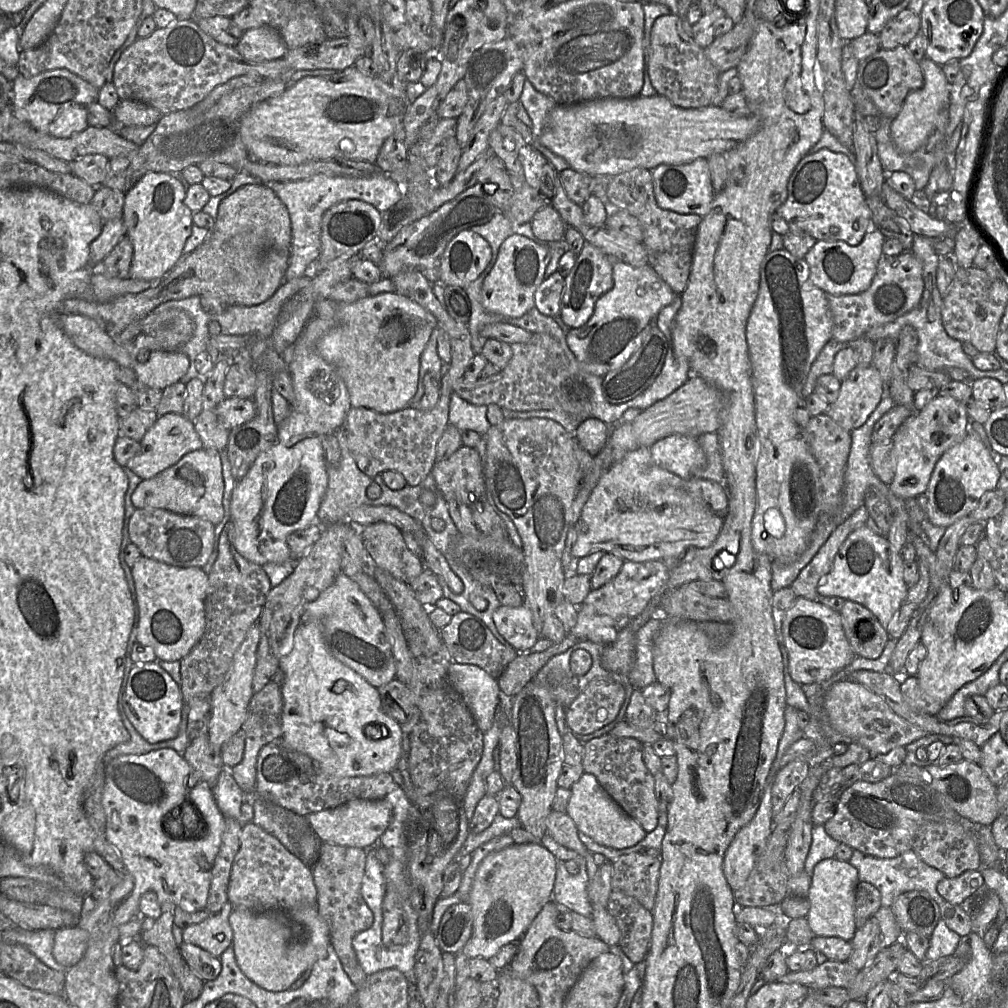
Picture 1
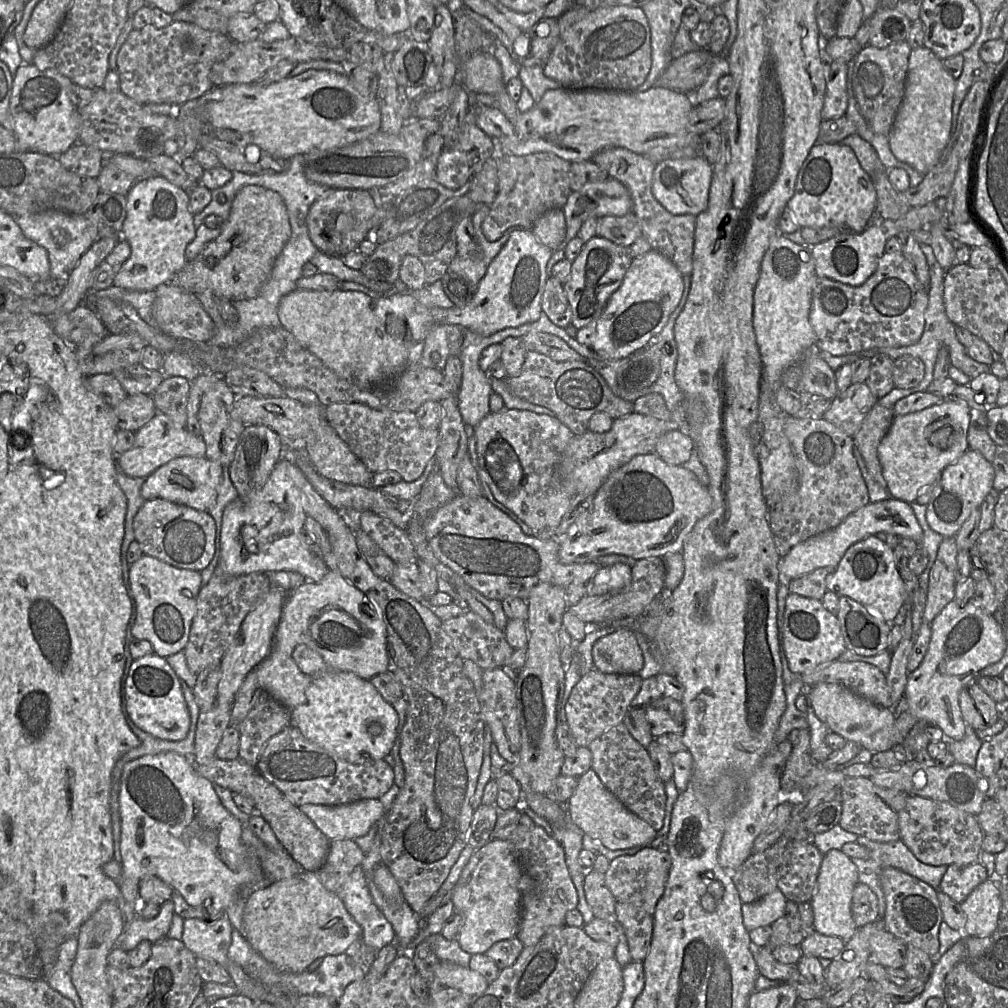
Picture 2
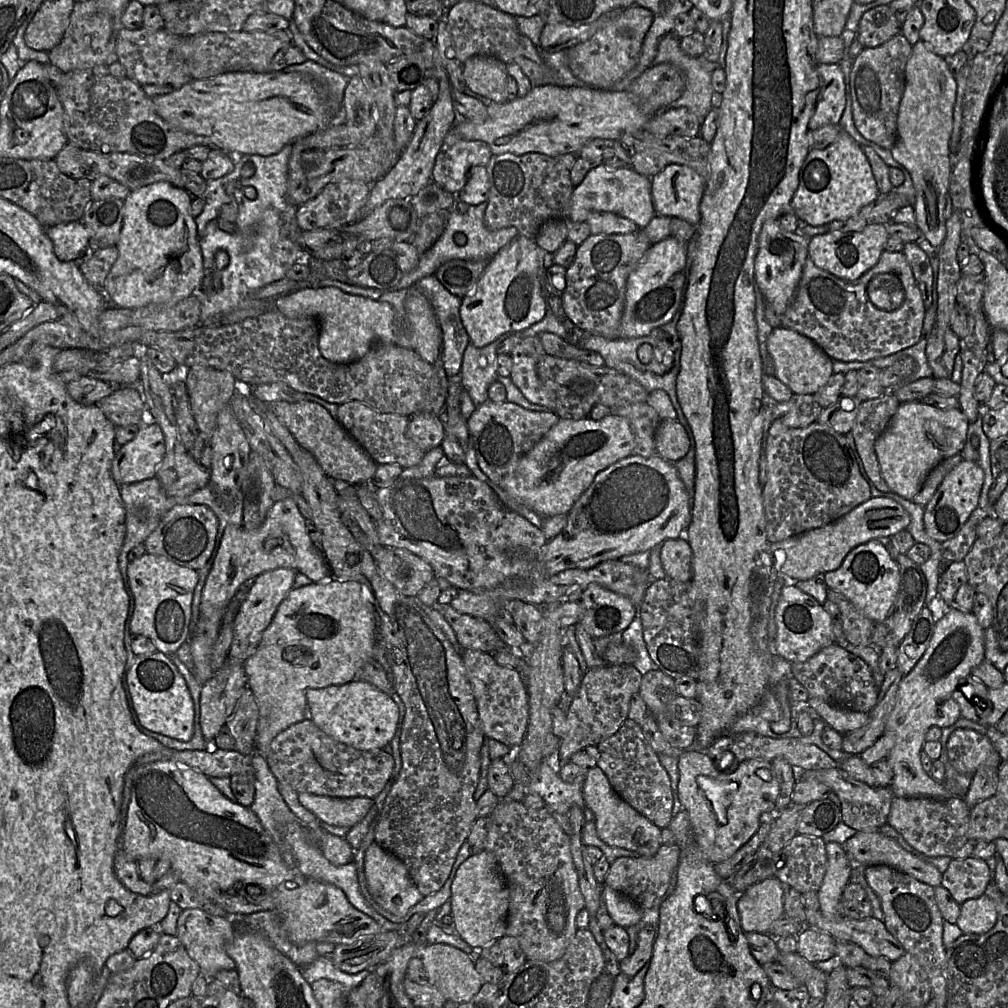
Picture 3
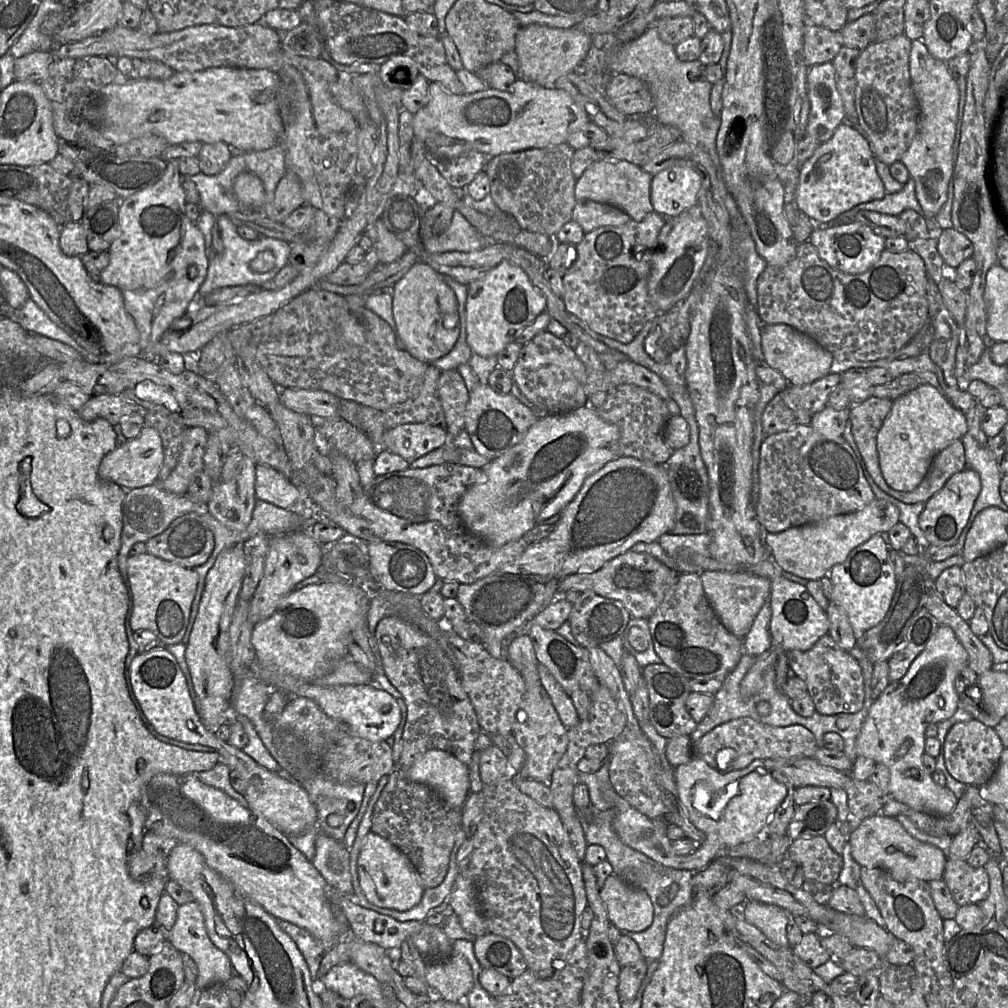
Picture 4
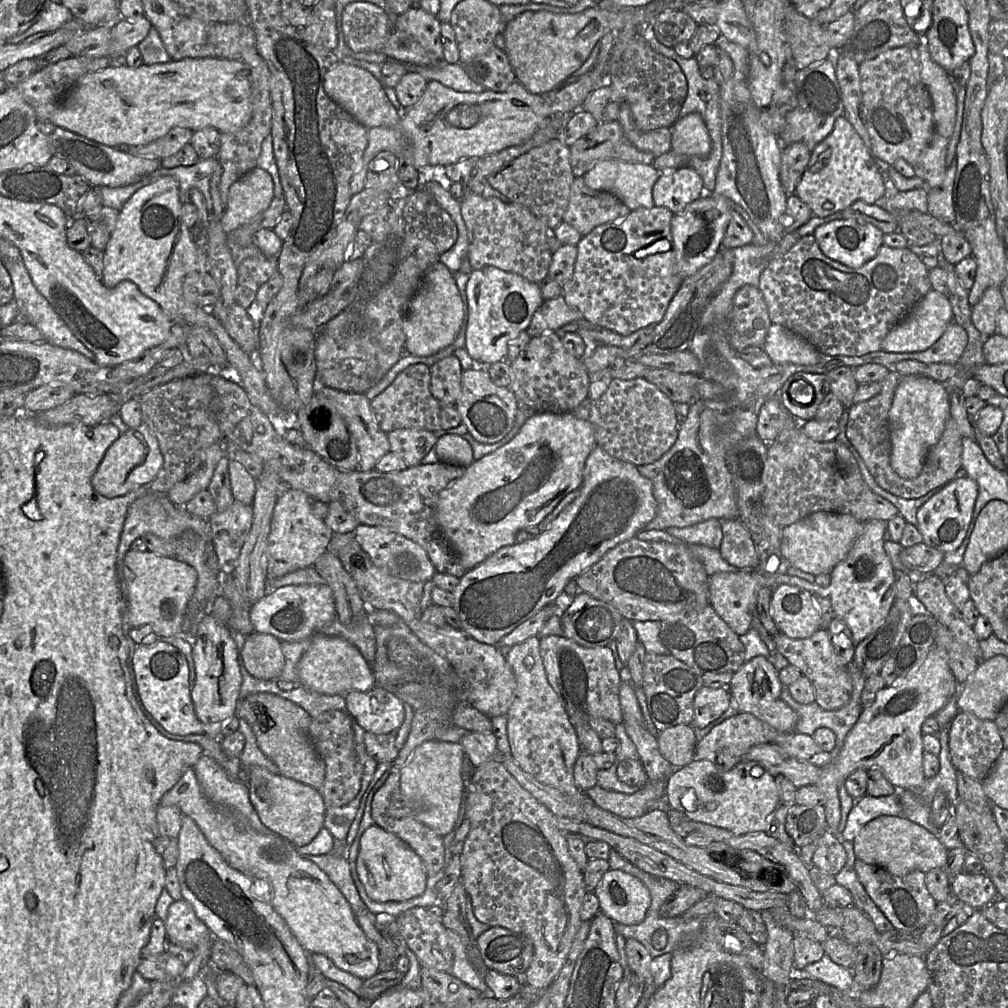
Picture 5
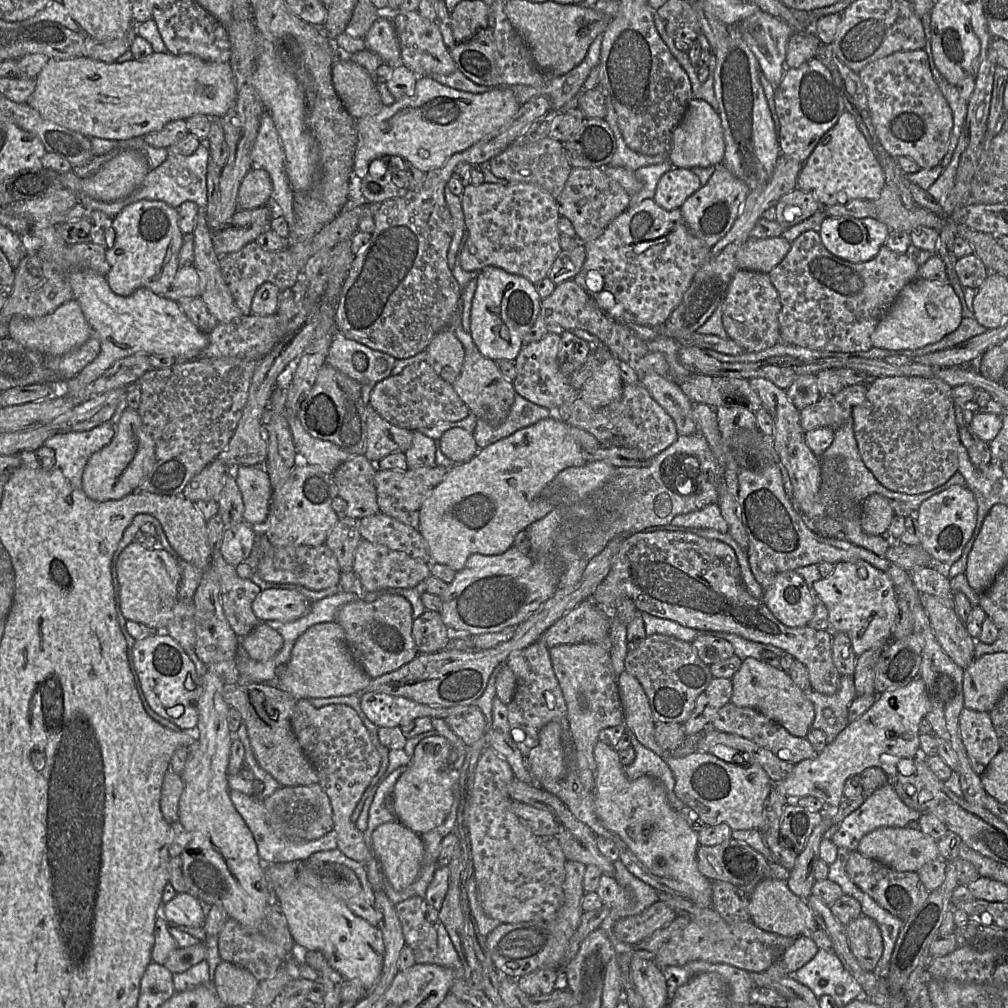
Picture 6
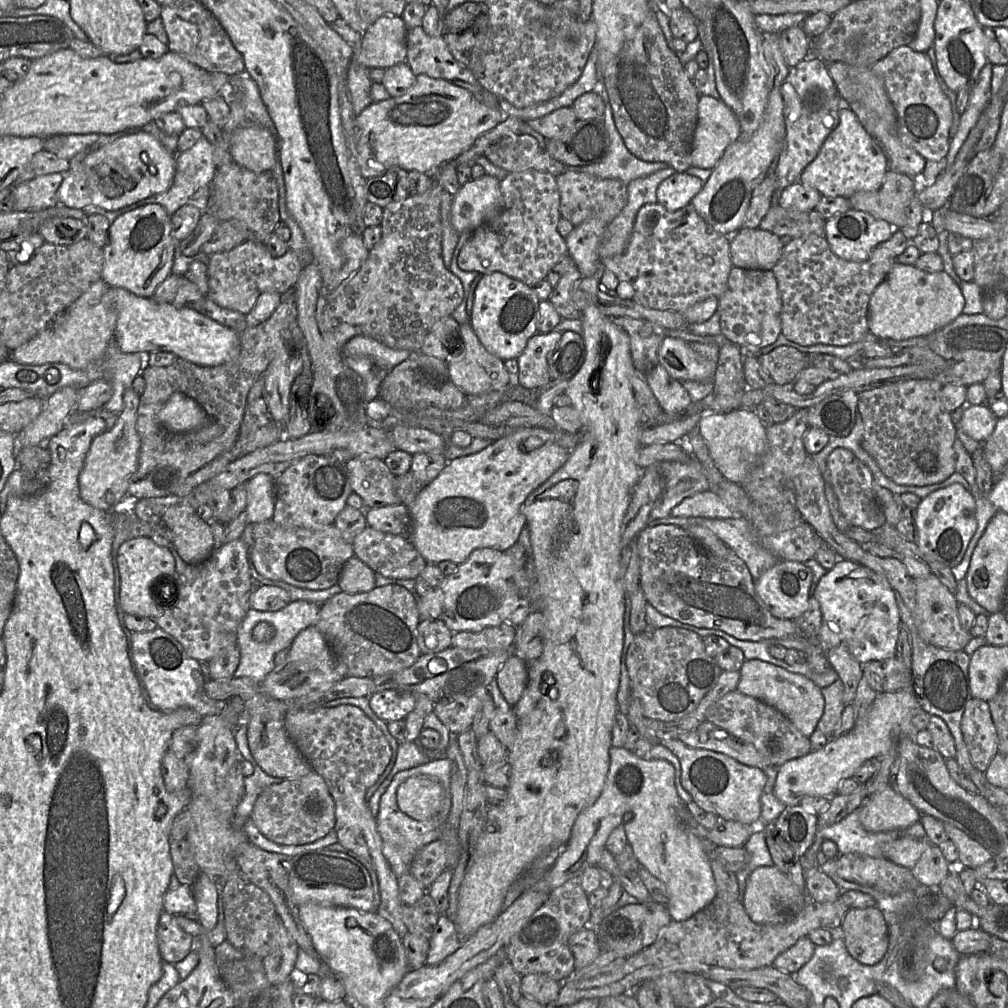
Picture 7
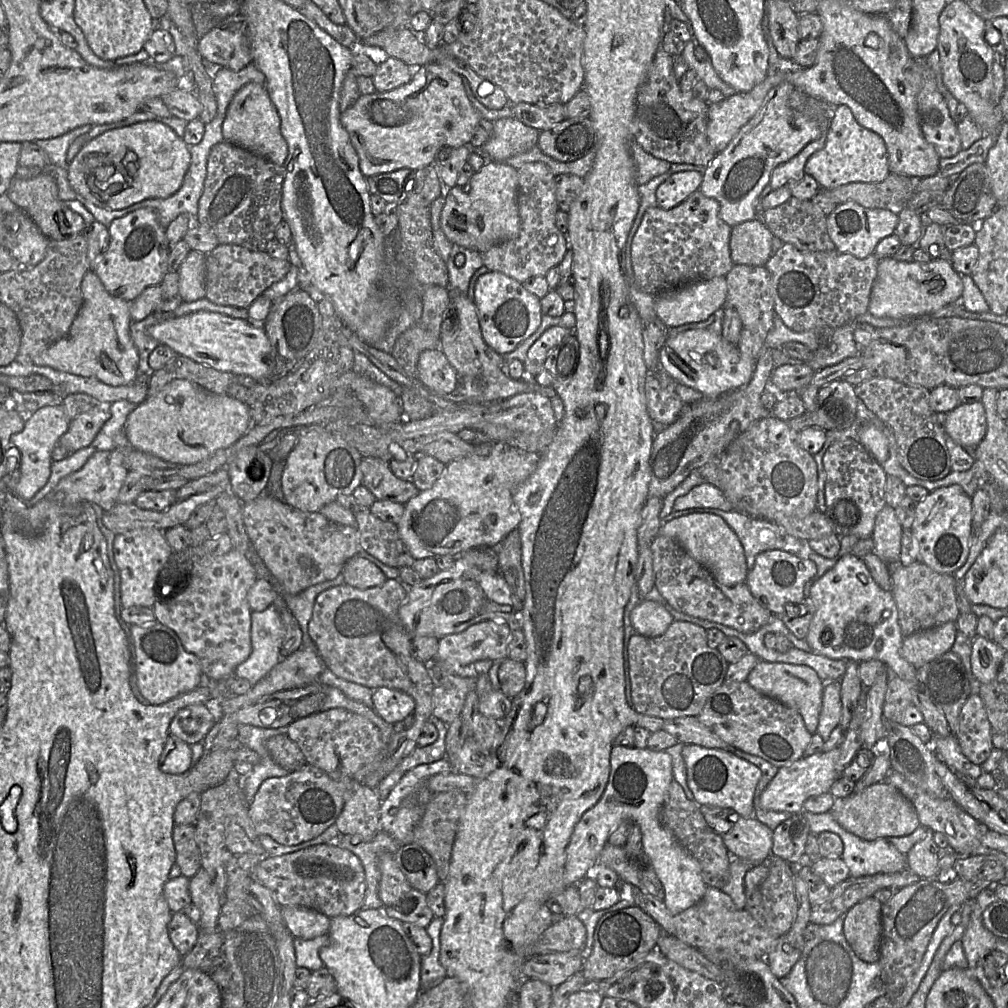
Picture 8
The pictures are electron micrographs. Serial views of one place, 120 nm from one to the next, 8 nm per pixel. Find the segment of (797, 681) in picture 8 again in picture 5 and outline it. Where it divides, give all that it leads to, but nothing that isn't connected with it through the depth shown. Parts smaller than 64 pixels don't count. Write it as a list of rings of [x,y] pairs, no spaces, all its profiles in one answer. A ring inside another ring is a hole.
[[[756,656],[745,662],[743,666],[733,674],[729,683],[729,692],[737,704],[740,713],[750,713],[761,721],[781,733],[796,732],[798,721],[797,713],[791,709],[782,699],[783,685],[779,679],[779,671],[763,656]]]

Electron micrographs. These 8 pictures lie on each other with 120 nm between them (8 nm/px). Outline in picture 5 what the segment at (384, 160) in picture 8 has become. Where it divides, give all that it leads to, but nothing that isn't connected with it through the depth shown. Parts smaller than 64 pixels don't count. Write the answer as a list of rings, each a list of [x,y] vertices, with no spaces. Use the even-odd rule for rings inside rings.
[[[518,80],[505,92],[484,90],[481,93],[457,92],[437,81],[430,81],[420,100],[401,111],[396,126],[368,129],[368,144],[350,181],[350,192],[353,196],[365,189],[369,164],[381,151],[389,151],[396,158],[409,158],[422,174],[431,177],[461,160],[479,159],[524,143],[549,117],[542,95],[529,93]]]

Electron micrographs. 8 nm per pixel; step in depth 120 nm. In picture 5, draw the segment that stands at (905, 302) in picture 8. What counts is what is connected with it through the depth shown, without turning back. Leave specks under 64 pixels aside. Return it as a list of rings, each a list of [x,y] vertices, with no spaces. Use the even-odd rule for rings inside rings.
[[[931,289],[907,316],[889,331],[882,342],[882,350],[892,353],[924,351],[940,339],[951,322],[953,310],[948,297]]]

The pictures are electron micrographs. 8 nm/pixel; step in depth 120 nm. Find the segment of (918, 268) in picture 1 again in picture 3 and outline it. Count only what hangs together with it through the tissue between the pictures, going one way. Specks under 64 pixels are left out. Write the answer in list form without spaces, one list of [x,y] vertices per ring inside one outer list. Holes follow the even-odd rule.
[[[884,250],[877,264],[854,281],[845,281],[817,267],[810,257],[803,266],[795,296],[785,313],[778,316],[769,304],[765,317],[773,327],[783,326],[811,339],[831,359],[843,362],[866,361],[896,353],[918,343],[926,308],[912,268],[903,251]]]

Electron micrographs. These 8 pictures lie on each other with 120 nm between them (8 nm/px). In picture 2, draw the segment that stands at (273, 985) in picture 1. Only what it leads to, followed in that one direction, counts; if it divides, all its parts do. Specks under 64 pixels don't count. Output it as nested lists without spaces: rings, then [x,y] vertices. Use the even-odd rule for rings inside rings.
[[[312,871],[256,888],[244,904],[243,923],[245,938],[256,952],[277,969],[294,973],[305,971],[318,958],[342,954],[361,943],[362,927],[348,912],[343,900],[327,890]]]

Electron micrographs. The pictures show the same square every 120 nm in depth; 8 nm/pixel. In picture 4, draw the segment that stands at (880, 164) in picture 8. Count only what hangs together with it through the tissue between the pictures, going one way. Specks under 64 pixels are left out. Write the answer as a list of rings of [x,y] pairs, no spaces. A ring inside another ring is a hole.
[[[845,119],[832,137],[821,143],[801,166],[794,199],[797,207],[809,218],[827,223],[859,204],[882,199],[885,195],[886,190],[877,173],[870,143]]]

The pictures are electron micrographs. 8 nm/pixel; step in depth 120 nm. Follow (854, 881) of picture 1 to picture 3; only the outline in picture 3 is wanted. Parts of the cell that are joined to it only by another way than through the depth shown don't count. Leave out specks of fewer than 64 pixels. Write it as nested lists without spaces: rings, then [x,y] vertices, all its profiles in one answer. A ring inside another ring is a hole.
[[[825,843],[827,868],[823,882],[817,891],[820,908],[826,917],[841,917],[840,900],[849,883],[851,866],[844,845]]]

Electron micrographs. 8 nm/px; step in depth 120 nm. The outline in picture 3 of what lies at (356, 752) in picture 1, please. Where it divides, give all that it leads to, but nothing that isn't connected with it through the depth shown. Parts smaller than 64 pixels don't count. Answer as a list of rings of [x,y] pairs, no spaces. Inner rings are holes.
[[[353,680],[341,685],[312,688],[306,693],[310,719],[325,734],[358,750],[383,749],[397,729],[399,709],[391,696],[375,686]]]

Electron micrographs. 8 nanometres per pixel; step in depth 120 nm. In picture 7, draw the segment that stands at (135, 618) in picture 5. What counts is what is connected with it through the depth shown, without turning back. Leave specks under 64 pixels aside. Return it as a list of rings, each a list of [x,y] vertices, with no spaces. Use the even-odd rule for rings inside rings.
[[[136,537],[126,540],[121,544],[117,552],[116,564],[120,575],[120,593],[119,593],[119,605],[124,614],[132,614],[148,617],[151,620],[154,618],[154,608],[156,608],[156,598],[160,602],[164,599],[166,602],[170,602],[166,598],[162,598],[162,594],[171,593],[173,596],[173,579],[161,581],[162,579],[174,577],[175,574],[175,560],[171,551],[165,547],[158,546],[151,537]],[[168,585],[168,588],[159,592],[159,587]],[[159,595],[159,596],[158,596]]]

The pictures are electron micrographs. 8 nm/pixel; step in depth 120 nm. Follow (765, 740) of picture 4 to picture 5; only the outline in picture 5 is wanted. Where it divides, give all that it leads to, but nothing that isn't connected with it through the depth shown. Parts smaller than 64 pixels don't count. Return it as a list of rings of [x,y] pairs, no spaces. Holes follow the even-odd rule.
[[[739,713],[715,726],[696,743],[694,760],[706,759],[721,765],[723,770],[730,770],[743,761],[751,747],[758,744],[773,743],[779,733],[781,732],[752,714]]]

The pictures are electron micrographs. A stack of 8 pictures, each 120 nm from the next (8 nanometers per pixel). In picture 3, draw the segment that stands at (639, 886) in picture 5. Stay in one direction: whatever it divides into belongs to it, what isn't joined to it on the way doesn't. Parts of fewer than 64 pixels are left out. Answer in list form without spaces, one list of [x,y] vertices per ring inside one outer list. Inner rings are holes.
[[[604,885],[603,900],[614,923],[623,928],[637,924],[642,918],[640,907],[628,897]]]

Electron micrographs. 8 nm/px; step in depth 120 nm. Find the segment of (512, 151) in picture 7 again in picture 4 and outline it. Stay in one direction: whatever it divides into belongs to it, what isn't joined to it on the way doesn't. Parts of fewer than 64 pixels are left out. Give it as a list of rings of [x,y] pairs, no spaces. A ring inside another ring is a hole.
[[[562,143],[489,158],[483,170],[489,178],[494,203],[511,215],[522,230],[555,236],[564,224],[572,221],[577,180],[571,171],[573,154],[574,149]]]

